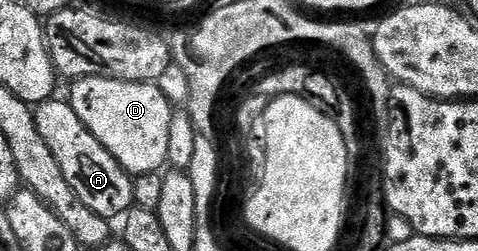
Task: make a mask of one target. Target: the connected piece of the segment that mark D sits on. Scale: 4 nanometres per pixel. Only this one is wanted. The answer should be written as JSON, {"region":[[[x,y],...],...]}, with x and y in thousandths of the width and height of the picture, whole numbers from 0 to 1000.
{"region":[[[205,299],[172,307],[151,327],[153,359],[140,375],[157,458],[224,586],[224,602],[272,697],[326,689],[347,669],[349,550],[366,434],[328,331],[310,323],[251,323],[238,307]]]}

